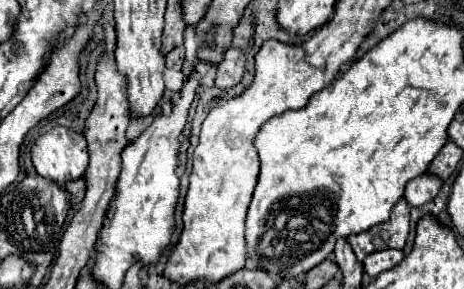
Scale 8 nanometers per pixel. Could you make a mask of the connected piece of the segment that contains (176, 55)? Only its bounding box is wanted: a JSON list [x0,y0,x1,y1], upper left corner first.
[166,47,184,69]

